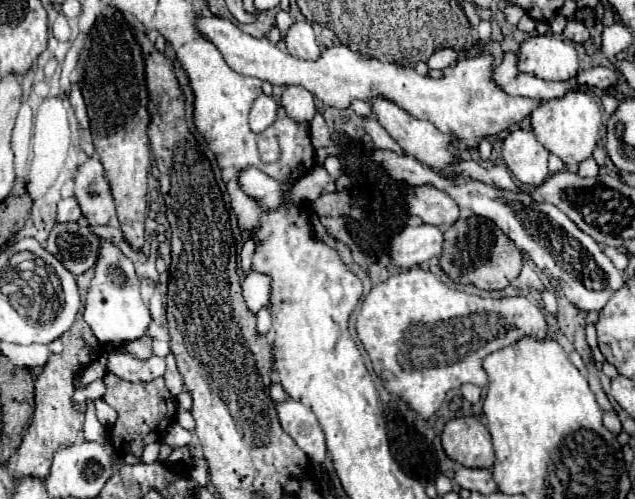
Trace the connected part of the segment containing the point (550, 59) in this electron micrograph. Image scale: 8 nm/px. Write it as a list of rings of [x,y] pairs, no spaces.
[[[543,34],[521,42],[517,52],[517,68],[535,78],[567,82],[575,78],[579,58],[571,44],[565,44],[553,34]]]

